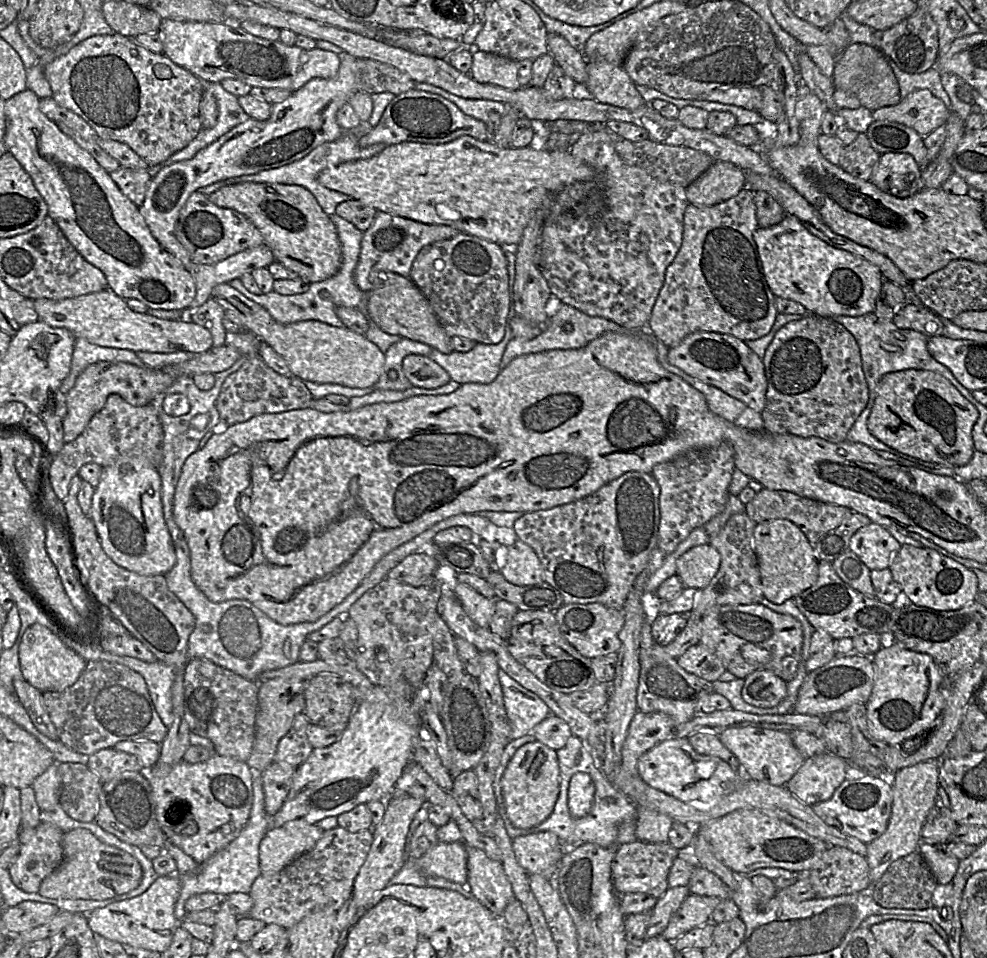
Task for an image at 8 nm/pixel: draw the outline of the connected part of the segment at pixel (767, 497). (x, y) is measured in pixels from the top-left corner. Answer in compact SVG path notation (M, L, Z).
M765 488L756 493L755 497L745 506L749 518L758 524L768 520L789 520L800 528L812 546L829 531L837 528L853 512L847 507L802 497L789 491Z

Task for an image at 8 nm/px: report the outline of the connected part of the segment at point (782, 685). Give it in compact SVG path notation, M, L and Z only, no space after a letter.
M756 670L744 678L743 700L756 707L772 708L784 700L787 683L768 670Z

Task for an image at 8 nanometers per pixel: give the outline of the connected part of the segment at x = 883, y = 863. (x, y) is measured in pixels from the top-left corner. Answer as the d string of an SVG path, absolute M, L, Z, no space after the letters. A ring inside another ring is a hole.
M928 759L901 768L890 777L892 810L885 832L867 844L865 858L869 867L870 887L895 860L918 849L920 833L928 812L937 804L939 786L939 759Z

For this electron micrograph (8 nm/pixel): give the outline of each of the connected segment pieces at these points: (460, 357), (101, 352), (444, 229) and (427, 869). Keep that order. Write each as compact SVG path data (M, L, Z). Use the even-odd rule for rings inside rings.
M505 249L505 254L507 258L507 269L508 269L508 276L509 276L509 291L510 291L510 310L508 314L508 323L506 326L506 332L503 339L496 343L496 344L483 344L477 343L471 350L467 352L457 352L453 350L451 353L441 353L436 349L432 349L431 353L428 357L439 364L442 368L444 368L447 373L449 374L450 378L453 381L456 381L460 384L467 384L470 382L473 383L482 383L488 384L491 383L501 371L500 363L505 351L505 348L510 340L513 339L512 331L509 325L509 320L512 319L514 314L514 303L513 303L513 286L514 286L514 279L515 279L515 250Z
M76 338L71 361L71 369L63 380L59 391L67 394L74 386L76 379L90 365L97 362L126 362L139 367L146 367L140 359L141 354L119 348L102 347L90 343L85 338Z
M377 211L372 226L363 232L359 260L354 271L355 283L366 293L379 285L381 272L394 272L409 277L412 264L423 247L437 241L450 239L459 233L451 226L425 224Z
M462 841L449 844L436 843L418 859L408 859L401 870L391 879L388 885L414 885L427 887L429 876L442 877L461 885L466 885L468 878L466 845Z

